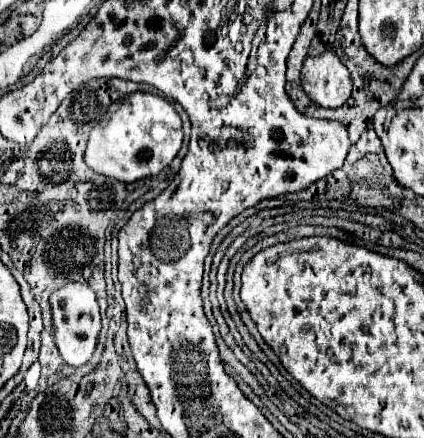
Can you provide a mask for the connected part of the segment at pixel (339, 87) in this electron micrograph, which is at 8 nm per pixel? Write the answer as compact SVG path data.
M334 50L308 56L302 66L302 88L322 108L340 108L352 92L352 78Z

